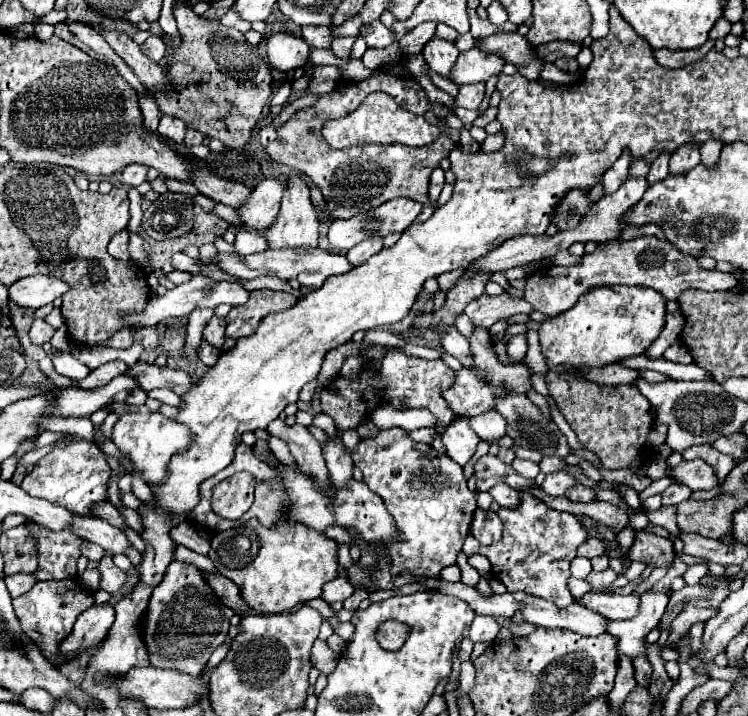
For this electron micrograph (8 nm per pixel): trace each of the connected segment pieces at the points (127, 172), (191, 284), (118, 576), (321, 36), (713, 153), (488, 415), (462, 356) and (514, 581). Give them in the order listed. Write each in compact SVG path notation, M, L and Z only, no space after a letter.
M128 164L122 170L122 182L128 186L140 186L142 182L146 182L146 174L148 174L148 166L144 164Z
M194 274L188 282L168 290L164 296L154 296L148 300L146 310L142 314L132 314L126 320L138 328L142 326L156 326L168 318L178 318L178 316L188 316L192 310L196 308L216 308L220 304L230 304L230 306L238 306L238 304L246 304L250 296L250 290L246 290L240 282L218 282L210 276L204 274Z
M110 552L100 560L98 570L100 570L100 574L102 574L102 578L100 578L100 588L106 590L108 594L118 594L120 588L124 586L124 582L126 582L126 574L124 574L120 568L114 566Z
M304 26L302 38L310 46L322 46L322 44L328 42L328 26Z
M710 138L706 140L702 146L700 146L700 152L702 152L702 162L712 166L716 164L718 156L720 156L720 150L722 150L722 142L718 138Z
M488 410L484 414L470 418L470 426L482 440L500 438L506 434L506 420L496 410Z
M454 326L446 332L446 336L442 340L442 346L444 346L444 350L448 354L458 358L464 368L474 368L474 358L470 354L470 344L468 344L468 340Z
M520 492L520 506L518 508L514 508L514 510L500 508L498 516L500 516L500 520L504 524L500 542L484 548L472 535L468 535L464 540L462 548L467 557L470 557L473 553L486 556L490 560L490 564L492 564L492 574L508 588L508 592L518 592L518 590L522 592L524 590L524 592L528 592L532 596L538 596L542 600L550 600L558 608L568 608L570 604L574 604L576 598L568 590L570 562L576 556L576 548L582 542L586 542L586 538L588 538L588 530L578 522L578 518L574 514L570 514L570 512L552 510L540 498L530 496L526 492Z

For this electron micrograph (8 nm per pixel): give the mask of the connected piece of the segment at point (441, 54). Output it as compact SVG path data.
M438 36L430 38L426 44L424 44L424 50L422 50L422 56L424 60L428 62L430 70L438 72L440 76L448 76L452 64L456 62L458 58L458 48L454 48L454 42L446 42Z

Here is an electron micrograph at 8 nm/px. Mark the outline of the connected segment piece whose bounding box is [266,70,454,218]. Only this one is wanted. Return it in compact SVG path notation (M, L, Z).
M374 70L374 74L358 84L346 84L342 90L334 90L330 94L324 94L312 108L298 110L286 124L278 128L278 138L268 144L269 156L276 162L300 170L309 176L313 184L324 196L330 212L334 212L336 218L350 218L356 212L366 212L368 208L376 208L386 200L392 200L396 196L408 196L410 200L416 200L420 204L428 204L428 178L438 168L438 162L448 156L448 152L454 148L454 142L450 142L444 134L434 144L412 148L402 144L366 144L366 146L352 146L344 150L334 150L324 144L320 136L320 128L324 120L328 118L340 118L346 116L350 110L356 110L356 106L370 94L370 92L386 92L394 98L396 104L404 106L408 112L423 115L426 110L434 110L434 114L442 120L450 114L444 106L432 106L422 90L422 86L414 80L404 80L396 76L386 76L382 70Z

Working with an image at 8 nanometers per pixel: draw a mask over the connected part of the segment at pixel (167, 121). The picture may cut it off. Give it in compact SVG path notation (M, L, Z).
M162 116L160 118L160 126L158 126L158 132L170 140L174 140L176 144L182 144L184 142L184 132L186 132L186 124L178 118L172 118L172 116Z

